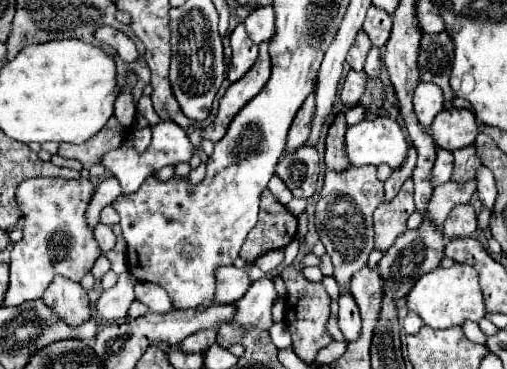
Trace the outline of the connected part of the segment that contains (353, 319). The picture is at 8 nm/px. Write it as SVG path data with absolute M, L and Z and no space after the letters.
M351 295L339 297L339 327L347 341L357 341L361 337L361 315Z

